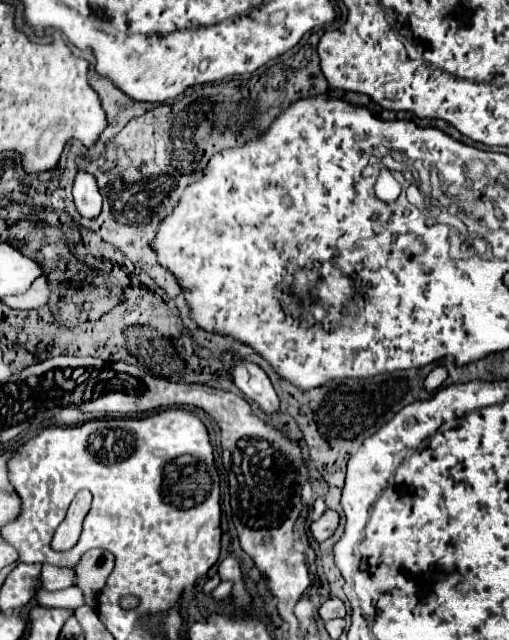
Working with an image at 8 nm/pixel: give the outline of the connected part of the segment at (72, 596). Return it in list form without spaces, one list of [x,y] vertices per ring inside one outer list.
[[[68,587],[64,591],[56,591],[56,593],[40,589],[36,593],[36,601],[44,607],[66,607],[66,609],[76,609],[84,603],[82,593],[80,593],[78,587]]]

